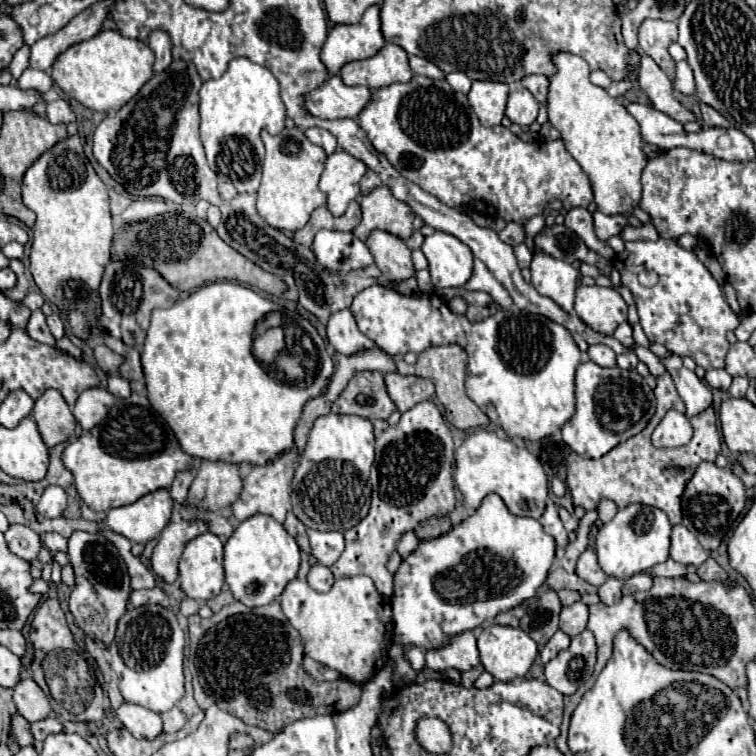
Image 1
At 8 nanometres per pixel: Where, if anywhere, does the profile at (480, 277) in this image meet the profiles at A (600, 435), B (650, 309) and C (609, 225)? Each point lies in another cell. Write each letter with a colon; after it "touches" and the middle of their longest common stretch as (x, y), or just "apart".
A: apart
B: apart
C: apart

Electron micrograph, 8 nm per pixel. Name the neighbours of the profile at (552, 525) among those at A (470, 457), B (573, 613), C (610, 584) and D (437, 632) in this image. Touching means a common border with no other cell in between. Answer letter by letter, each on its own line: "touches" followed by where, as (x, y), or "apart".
A: touches (544, 509)
B: apart
C: apart
D: touches (546, 532)

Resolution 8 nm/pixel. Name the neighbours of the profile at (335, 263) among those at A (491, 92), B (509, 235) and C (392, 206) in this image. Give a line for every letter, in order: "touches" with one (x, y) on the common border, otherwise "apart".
A: apart
B: apart
C: touches (356, 236)

